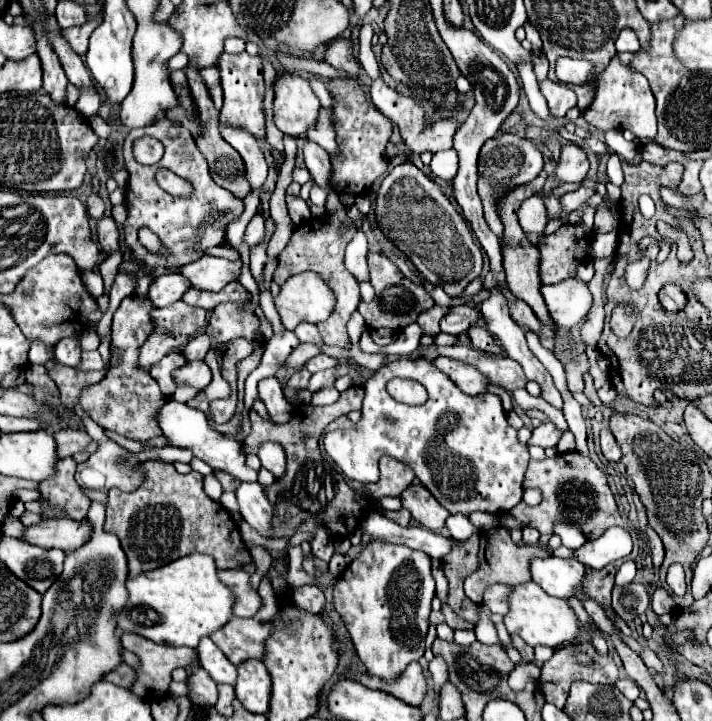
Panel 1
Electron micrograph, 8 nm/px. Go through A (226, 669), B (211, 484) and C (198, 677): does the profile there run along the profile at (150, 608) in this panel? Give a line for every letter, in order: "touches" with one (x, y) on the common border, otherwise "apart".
A: touches (200, 639)
B: apart
C: apart

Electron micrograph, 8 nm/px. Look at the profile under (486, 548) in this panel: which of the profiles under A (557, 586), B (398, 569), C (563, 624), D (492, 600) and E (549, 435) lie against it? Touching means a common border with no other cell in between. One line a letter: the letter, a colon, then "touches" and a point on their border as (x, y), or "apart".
A: touches (530, 559)
B: apart
C: touches (520, 583)
D: touches (493, 583)
E: apart

